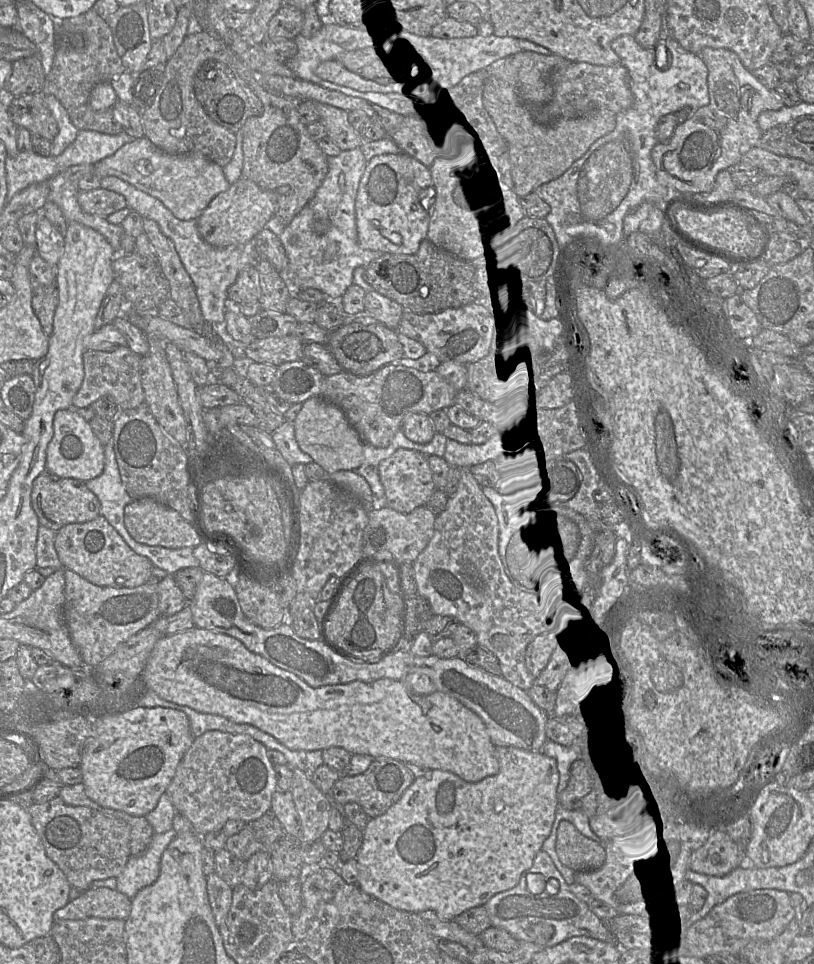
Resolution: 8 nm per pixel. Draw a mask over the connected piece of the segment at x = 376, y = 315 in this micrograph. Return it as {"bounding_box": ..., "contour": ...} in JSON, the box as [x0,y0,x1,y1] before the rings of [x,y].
{"bounding_box":[364,290,404,331],"contour":[[[374,290],[366,293],[364,306],[364,313],[368,313],[381,325],[397,331],[404,313],[400,304]]]}

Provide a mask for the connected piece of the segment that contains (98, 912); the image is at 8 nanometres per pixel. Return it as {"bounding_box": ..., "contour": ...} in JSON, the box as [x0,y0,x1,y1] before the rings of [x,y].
{"bounding_box":[54,887,131,921],"contour":[[[107,887],[89,888],[54,913],[54,921],[86,918],[125,920],[131,912],[131,899]]]}

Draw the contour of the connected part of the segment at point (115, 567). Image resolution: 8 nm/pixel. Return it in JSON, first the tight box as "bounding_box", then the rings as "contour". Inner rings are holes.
{"bounding_box":[55,515,154,588],"contour":[[[102,515],[88,522],[71,523],[63,526],[56,534],[55,549],[63,569],[76,572],[96,586],[135,588],[147,583],[153,575],[154,566],[151,561],[147,557],[135,553]]]}

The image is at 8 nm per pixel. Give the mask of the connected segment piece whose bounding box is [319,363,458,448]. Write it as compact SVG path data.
M398 363L377 369L370 375L356 375L341 371L324 376L320 397L339 407L364 444L385 448L401 428L408 413L430 415L454 405L457 390L435 371L421 372Z

